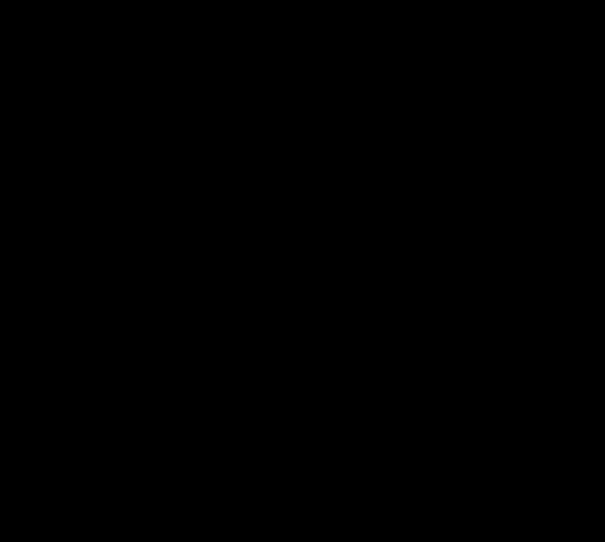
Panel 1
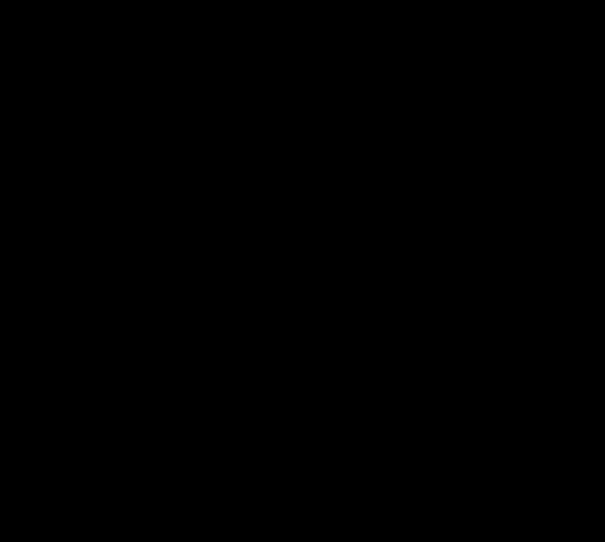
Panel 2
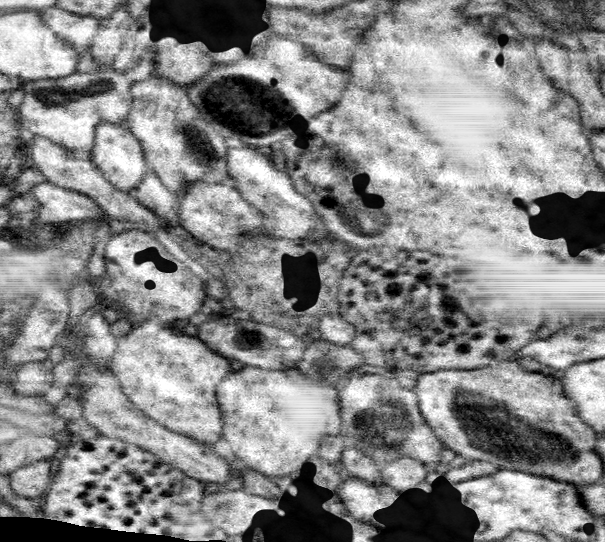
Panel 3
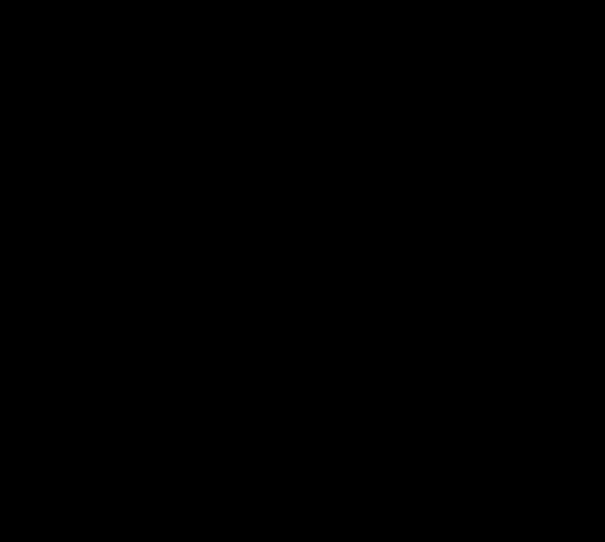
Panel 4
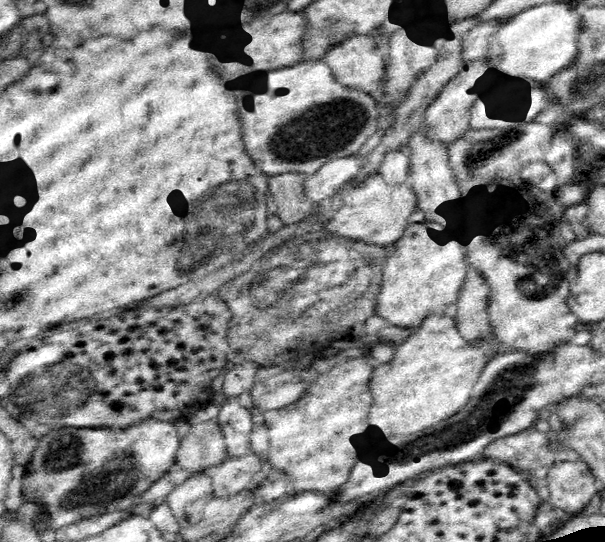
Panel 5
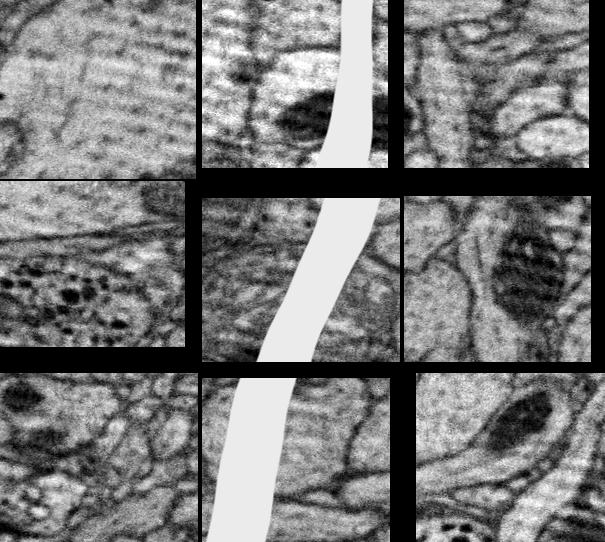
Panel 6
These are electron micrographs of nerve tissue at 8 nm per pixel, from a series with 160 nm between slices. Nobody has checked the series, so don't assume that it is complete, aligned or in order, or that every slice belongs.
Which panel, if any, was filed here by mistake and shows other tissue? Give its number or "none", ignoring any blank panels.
none

